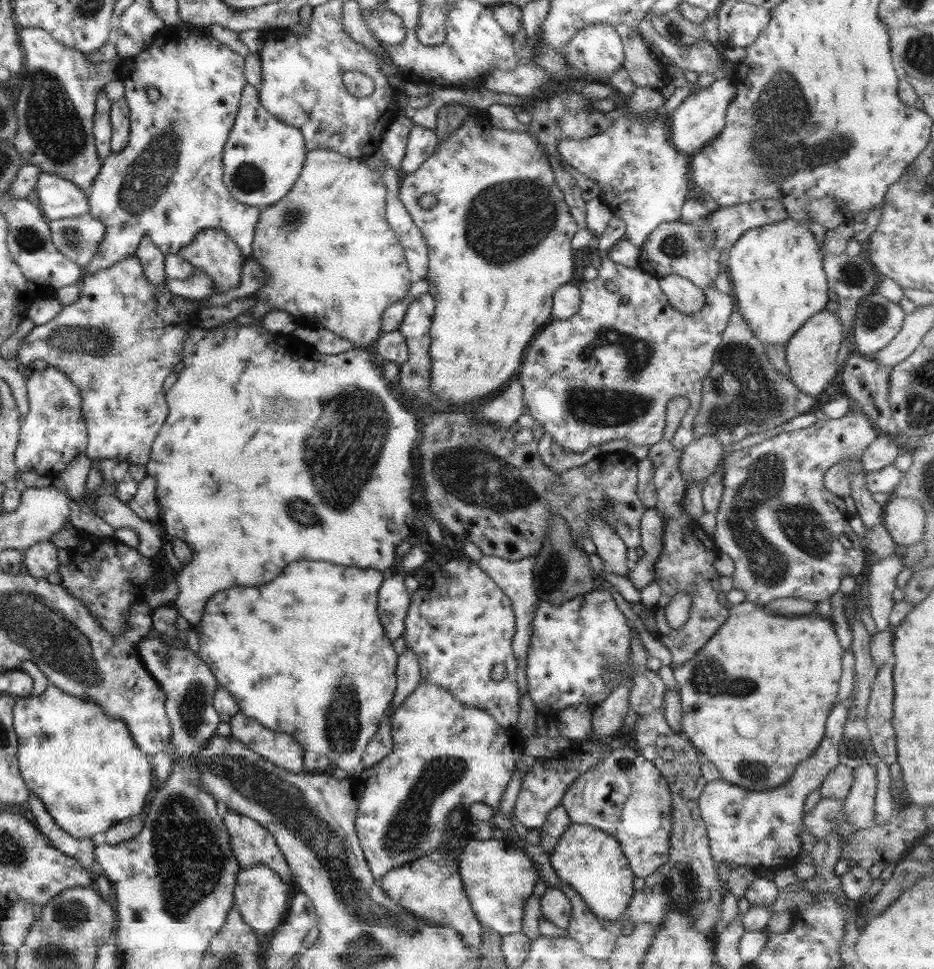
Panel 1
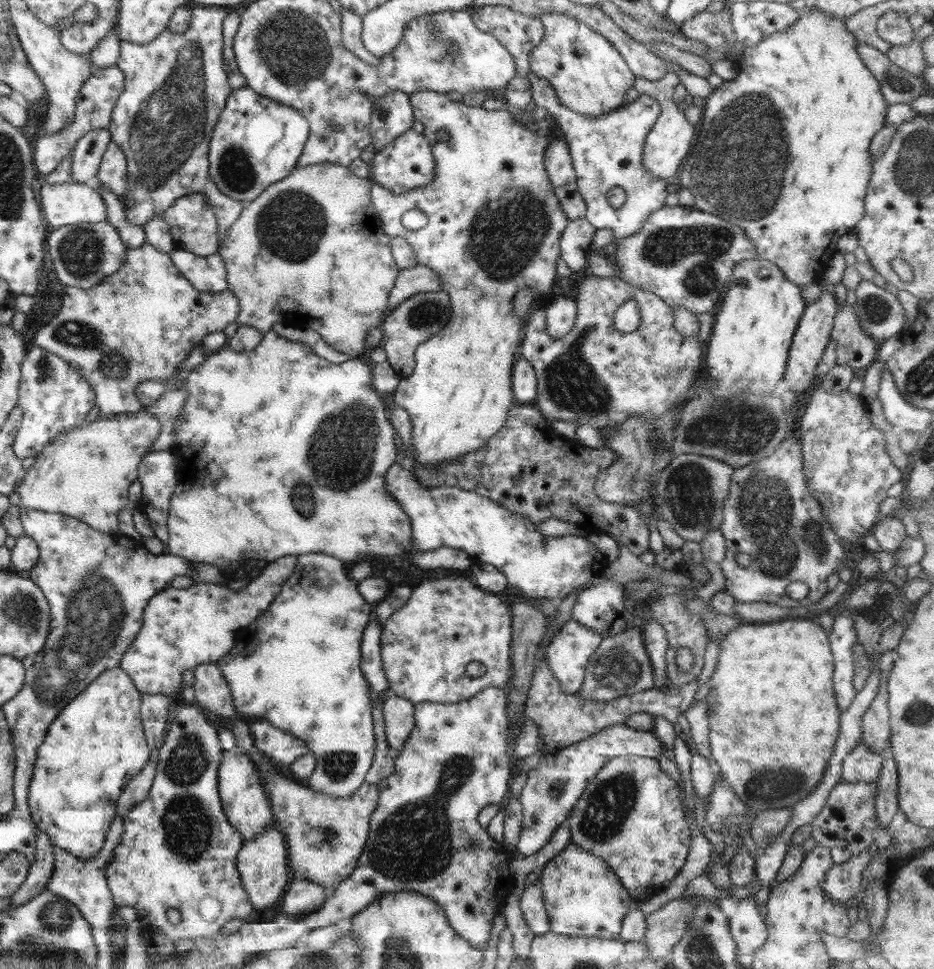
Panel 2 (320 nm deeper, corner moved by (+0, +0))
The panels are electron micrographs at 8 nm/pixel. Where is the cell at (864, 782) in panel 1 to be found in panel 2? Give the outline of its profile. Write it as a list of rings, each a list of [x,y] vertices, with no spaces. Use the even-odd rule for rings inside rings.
[[[893,651],[883,652],[880,658],[881,679],[878,694],[870,703],[862,718],[862,742],[875,753],[884,754],[890,748],[891,730],[889,728],[889,692],[888,677],[891,673],[897,654]]]

